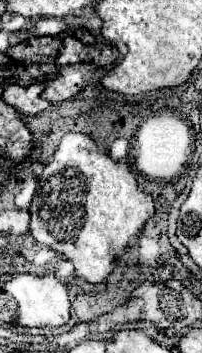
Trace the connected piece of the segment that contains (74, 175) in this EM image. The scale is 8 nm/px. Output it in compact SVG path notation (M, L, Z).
M69 132L63 136L53 160L45 166L29 212L31 212L31 236L39 244L49 246L57 254L71 260L81 280L89 284L101 284L111 274L117 254L133 244L133 238L141 234L145 222L155 214L155 204L149 194L139 190L137 180L127 164L115 162L105 152L99 152L91 136Z

